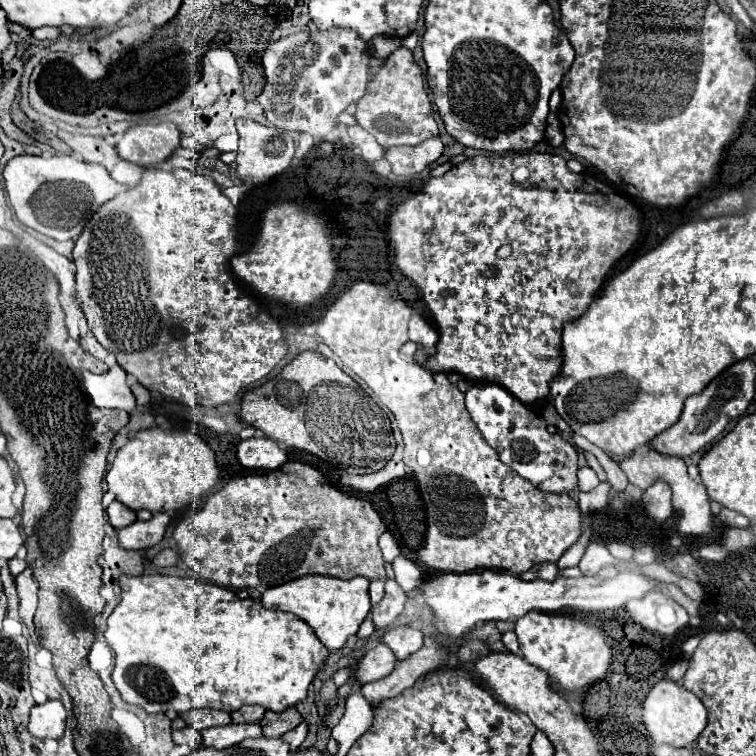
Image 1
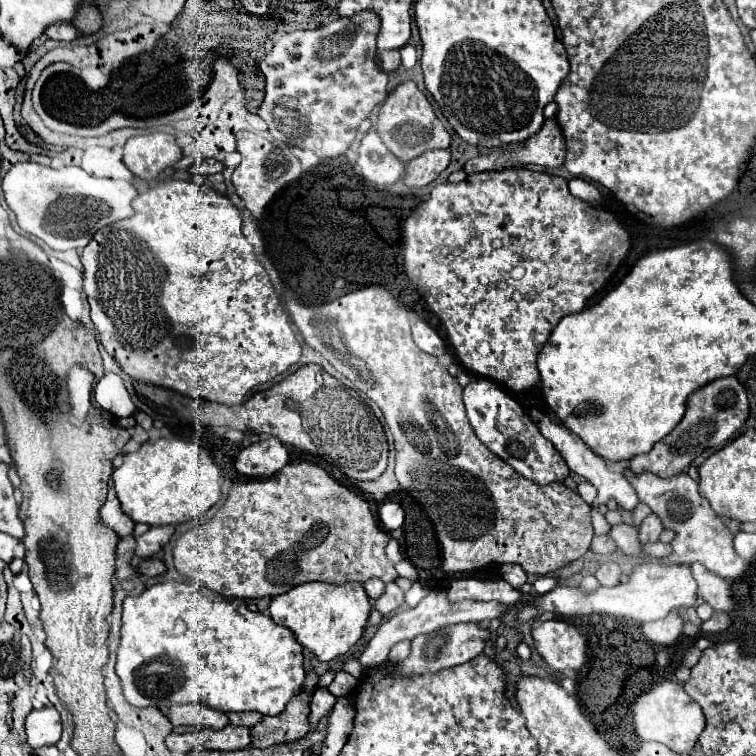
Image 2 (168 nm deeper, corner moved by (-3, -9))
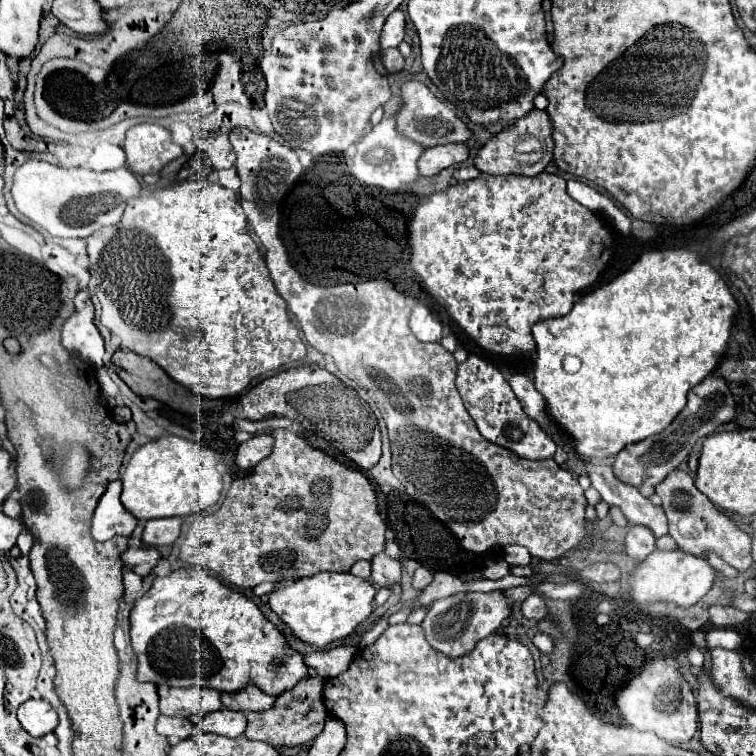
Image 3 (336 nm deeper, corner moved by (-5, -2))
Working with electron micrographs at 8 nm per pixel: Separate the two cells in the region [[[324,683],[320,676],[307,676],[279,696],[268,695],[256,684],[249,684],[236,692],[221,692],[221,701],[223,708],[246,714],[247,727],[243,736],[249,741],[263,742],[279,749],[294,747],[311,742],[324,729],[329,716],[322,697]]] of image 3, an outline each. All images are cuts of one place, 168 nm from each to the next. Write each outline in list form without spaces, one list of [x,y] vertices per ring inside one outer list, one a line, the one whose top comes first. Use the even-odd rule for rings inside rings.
[[[320,676],[304,677],[291,689],[286,689],[277,696],[275,705],[271,709],[246,714],[247,727],[243,736],[249,741],[263,742],[279,749],[311,742],[324,729],[325,721],[329,716],[322,697],[324,683],[325,680]]]
[[[249,684],[236,692],[221,692],[223,708],[236,712],[264,712],[275,705],[277,696],[271,696],[260,689],[256,684]]]

